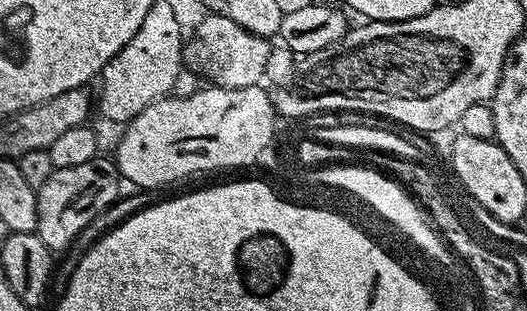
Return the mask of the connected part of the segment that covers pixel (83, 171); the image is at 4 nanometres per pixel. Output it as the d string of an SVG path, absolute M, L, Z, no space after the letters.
M98 157L87 161L87 165L75 165L71 169L55 169L51 173L51 181L43 185L37 192L41 220L36 235L47 245L49 250L60 253L76 244L81 238L83 229L102 215L112 203L122 198L123 180L117 164L112 158Z

